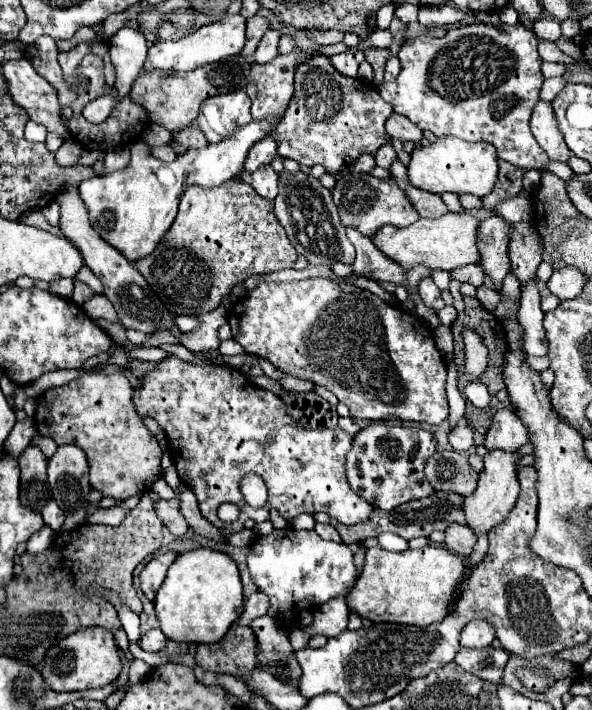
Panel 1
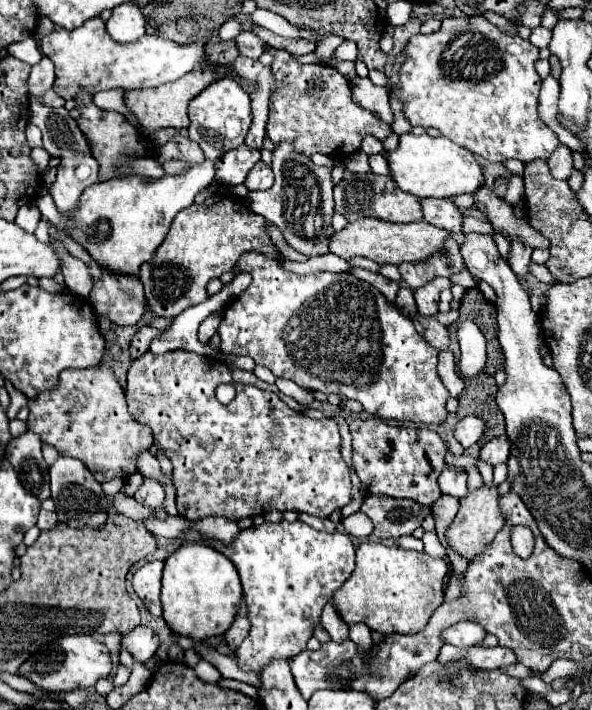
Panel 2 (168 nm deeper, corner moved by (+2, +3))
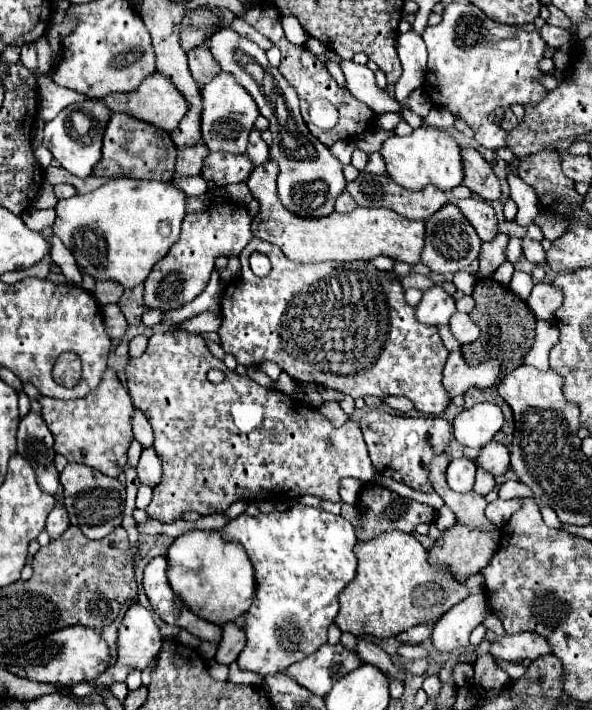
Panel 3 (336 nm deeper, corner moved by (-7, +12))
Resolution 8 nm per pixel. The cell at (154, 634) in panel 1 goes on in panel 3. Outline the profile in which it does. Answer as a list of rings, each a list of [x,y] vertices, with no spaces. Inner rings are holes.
[[[133,604],[127,610],[127,614],[119,626],[117,644],[119,644],[117,664],[113,668],[105,670],[95,680],[103,686],[111,686],[113,682],[123,682],[129,668],[143,670],[159,654],[159,650],[163,646],[163,636],[151,616],[151,612],[145,606]]]

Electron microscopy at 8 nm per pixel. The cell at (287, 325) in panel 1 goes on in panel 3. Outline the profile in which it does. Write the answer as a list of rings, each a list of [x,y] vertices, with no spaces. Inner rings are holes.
[[[253,238],[247,248],[239,254],[241,260],[241,278],[239,282],[227,284],[221,300],[221,348],[235,354],[237,362],[243,366],[253,366],[261,360],[275,362],[283,372],[293,380],[313,382],[325,388],[351,394],[353,398],[363,396],[405,396],[413,402],[415,410],[427,416],[441,416],[451,398],[443,388],[443,364],[449,356],[443,346],[439,332],[427,324],[415,320],[413,308],[405,302],[403,288],[395,274],[379,272],[369,262],[349,262],[349,264],[301,264],[293,262],[283,252]],[[253,252],[267,254],[271,260],[271,272],[265,278],[259,278],[249,268],[249,256]]]

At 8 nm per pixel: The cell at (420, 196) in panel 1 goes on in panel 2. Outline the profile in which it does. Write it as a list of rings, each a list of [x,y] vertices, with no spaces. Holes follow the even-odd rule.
[[[422,199],[424,209],[424,221],[432,223],[440,229],[446,229],[454,233],[458,239],[462,239],[462,211],[450,201],[450,199]]]

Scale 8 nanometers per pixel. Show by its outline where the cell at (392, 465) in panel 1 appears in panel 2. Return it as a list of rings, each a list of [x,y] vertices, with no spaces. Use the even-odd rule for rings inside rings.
[[[354,419],[352,433],[352,461],[368,493],[384,493],[398,499],[412,499],[420,505],[432,505],[440,497],[438,475],[444,469],[446,443],[432,429],[388,425],[382,419]]]

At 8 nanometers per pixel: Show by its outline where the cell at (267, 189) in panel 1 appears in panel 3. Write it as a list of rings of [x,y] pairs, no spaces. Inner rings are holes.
[[[269,160],[267,164],[261,164],[255,168],[247,180],[247,186],[253,194],[253,198],[261,204],[259,214],[253,218],[253,234],[265,242],[271,242],[283,250],[283,254],[295,262],[353,262],[353,260],[369,260],[375,256],[389,256],[393,260],[401,260],[407,264],[417,264],[419,254],[425,244],[425,220],[405,220],[397,212],[391,212],[387,208],[355,208],[349,214],[339,214],[333,212],[327,218],[299,218],[291,212],[287,212],[279,198],[277,198],[277,174],[279,174],[279,164],[275,160]]]

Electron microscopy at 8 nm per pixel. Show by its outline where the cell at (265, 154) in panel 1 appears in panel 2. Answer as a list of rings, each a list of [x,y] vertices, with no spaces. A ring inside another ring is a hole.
[[[246,145],[232,149],[222,157],[222,161],[216,161],[216,175],[214,181],[226,183],[226,185],[240,185],[244,183],[248,171],[254,167],[254,163],[260,161],[260,151],[250,149]]]

